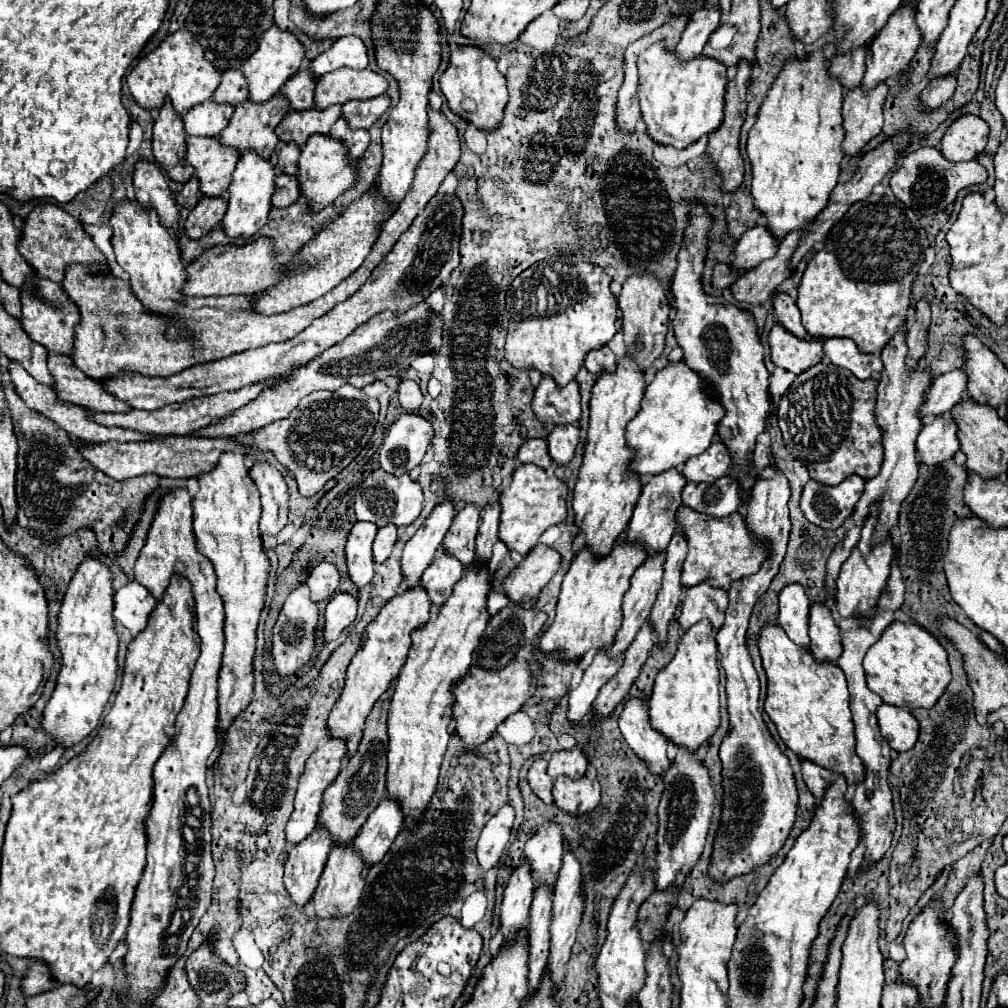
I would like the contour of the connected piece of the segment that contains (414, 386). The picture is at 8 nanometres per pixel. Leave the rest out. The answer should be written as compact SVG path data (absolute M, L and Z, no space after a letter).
M403 380L399 384L399 402L407 412L417 412L423 404L423 394L419 384L413 380Z

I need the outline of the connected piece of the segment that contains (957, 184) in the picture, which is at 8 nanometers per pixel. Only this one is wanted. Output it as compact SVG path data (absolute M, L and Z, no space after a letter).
M921 146L919 150L907 154L901 166L893 172L891 190L909 208L919 210L921 214L935 214L945 210L955 200L959 190L971 184L981 184L985 180L987 180L987 170L977 160L951 162L937 148Z

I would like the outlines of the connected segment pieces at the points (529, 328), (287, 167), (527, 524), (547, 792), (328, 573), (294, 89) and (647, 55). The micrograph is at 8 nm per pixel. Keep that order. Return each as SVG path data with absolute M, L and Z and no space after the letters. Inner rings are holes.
M571 254L545 258L521 272L507 290L505 310L509 316L509 330L505 358L515 368L537 368L541 374L553 376L559 386L569 384L577 376L583 360L585 368L593 374L613 370L617 358L613 350L603 344L617 332L619 304L609 284L611 278L603 268L583 260L575 262Z
M287 144L279 150L279 170L281 172L287 172L287 174L297 174L299 166L297 166L297 160L299 160L299 152L301 148L297 144Z
M533 438L527 440L519 452L517 460L523 462L515 474L509 488L503 490L501 502L501 524L499 524L499 538L515 552L527 554L537 544L539 536L553 524L561 524L567 518L567 484L559 480L553 472L547 472L553 466L553 460L547 452L547 440ZM537 464L537 466L533 466Z
M537 758L537 760L531 764L531 768L529 768L527 780L529 780L533 792L535 792L545 804L551 804L551 802L553 802L553 796L551 796L553 778L549 778L545 770L547 770L547 760Z
M321 562L319 566L315 566L311 570L311 574L307 578L307 586L311 588L311 598L315 602L329 600L337 592L339 580L341 580L341 574L339 574L337 566L331 562Z
M303 68L295 76L291 76L291 80L287 80L287 84L283 84L281 94L289 98L293 110L307 110L315 102L313 100L315 82L317 80L311 80L311 72L307 72L307 68Z
M653 44L641 54L637 88L639 104L647 132L659 144L685 148L703 134L717 130L723 122L725 90L727 66L711 60L709 56L701 54L695 60L679 60L675 50L665 48L665 44Z

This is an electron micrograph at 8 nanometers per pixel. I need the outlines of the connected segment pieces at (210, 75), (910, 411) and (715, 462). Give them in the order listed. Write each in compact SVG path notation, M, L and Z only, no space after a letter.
M177 30L169 34L159 48L139 60L139 64L127 76L127 86L131 96L143 104L143 108L153 110L163 104L163 96L171 98L177 114L185 114L195 104L209 100L221 82L221 72L203 56L203 48L195 48L195 36L187 30Z
M901 326L895 336L889 340L889 344L883 348L881 352L881 360L883 360L883 372L881 372L881 380L877 386L877 424L883 428L883 450L885 450L885 460L881 464L881 472L867 480L865 484L865 492L861 496L861 500L855 506L855 520L857 520L857 528L849 530L845 534L845 538L835 546L829 562L827 562L827 588L829 594L835 592L835 578L839 574L839 568L843 564L843 560L847 560L847 556L851 554L851 548L859 542L859 530L861 524L869 512L869 506L873 500L883 498L881 504L881 514L879 514L879 526L875 532L875 540L883 540L883 536L889 534L889 530L897 524L897 514L899 514L899 506L901 502L907 498L907 494L911 492L911 488L915 486L915 478L917 478L917 448L915 448L915 440L923 428L923 416L921 416L921 408L923 408L923 400L925 400L925 392L931 386L933 374L931 368L925 364L925 358L921 358L913 368L907 366L907 328Z
M715 440L703 454L687 460L681 474L691 482L713 482L727 474L729 464L731 460L727 446L721 440Z

